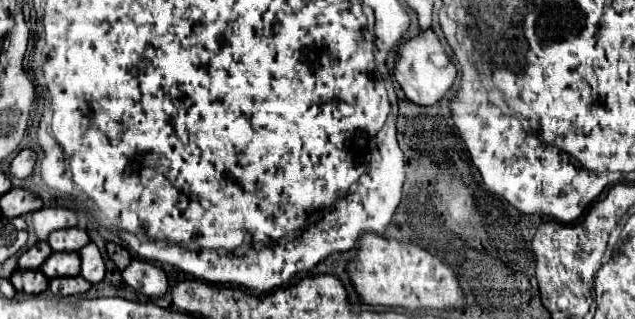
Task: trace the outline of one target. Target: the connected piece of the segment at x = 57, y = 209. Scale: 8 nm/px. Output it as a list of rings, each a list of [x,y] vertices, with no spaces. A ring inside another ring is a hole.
[[[50,206],[50,208],[40,208],[38,212],[34,212],[32,224],[38,234],[38,240],[46,240],[48,234],[54,230],[76,226],[78,218],[76,218],[74,210],[68,210],[62,206]]]

